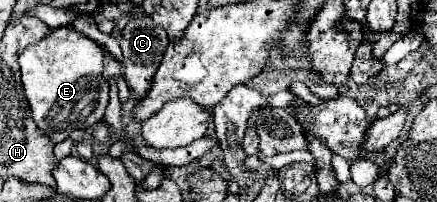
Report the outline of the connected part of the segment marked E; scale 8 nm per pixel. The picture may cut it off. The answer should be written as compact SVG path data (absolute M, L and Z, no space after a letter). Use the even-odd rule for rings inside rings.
M72 26L52 28L42 42L28 46L18 62L32 118L52 142L62 142L72 130L90 128L102 120L108 106L108 82L102 78L104 50L94 40Z

